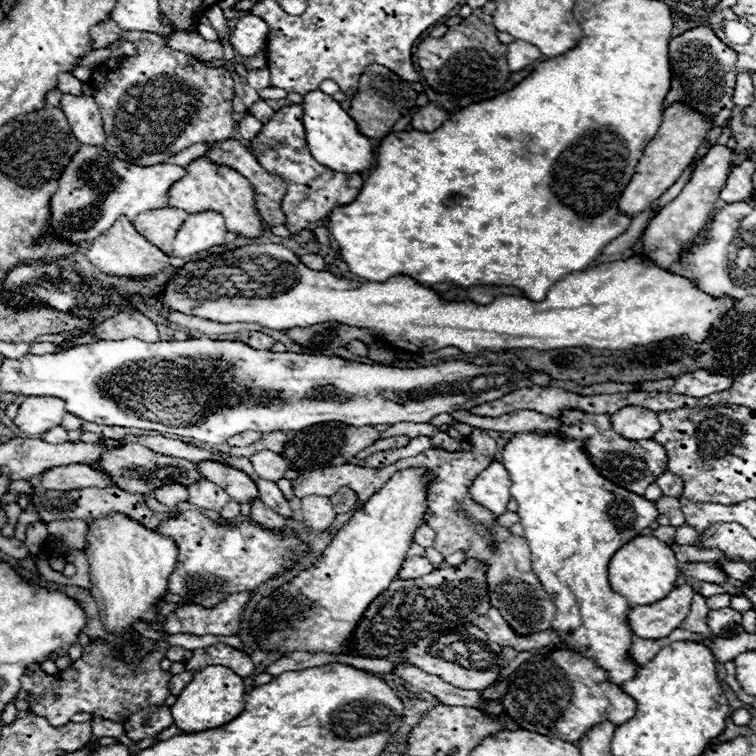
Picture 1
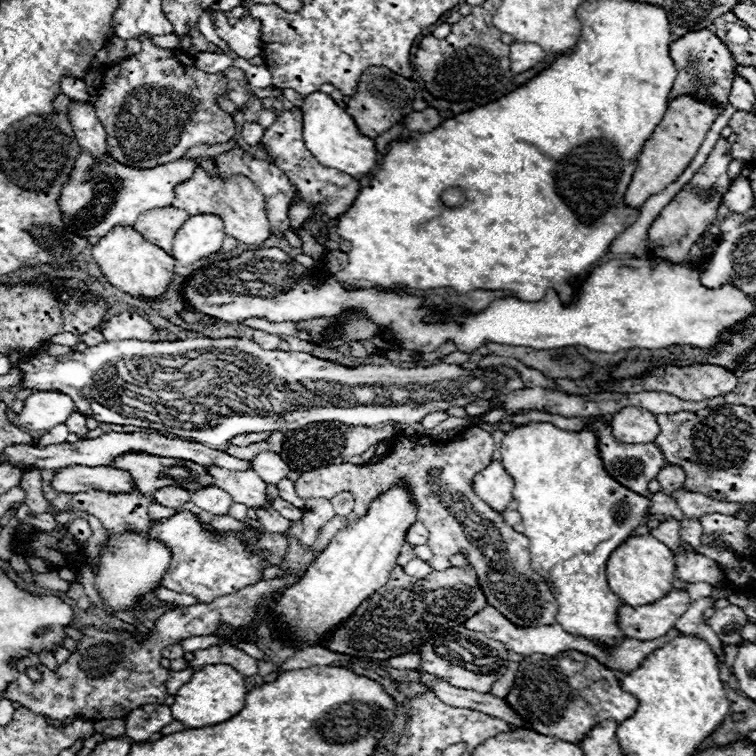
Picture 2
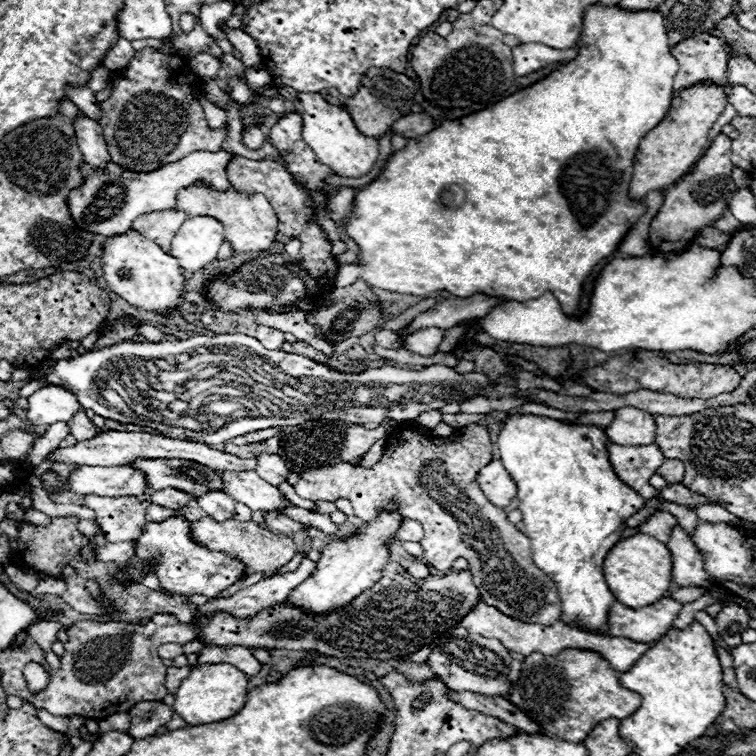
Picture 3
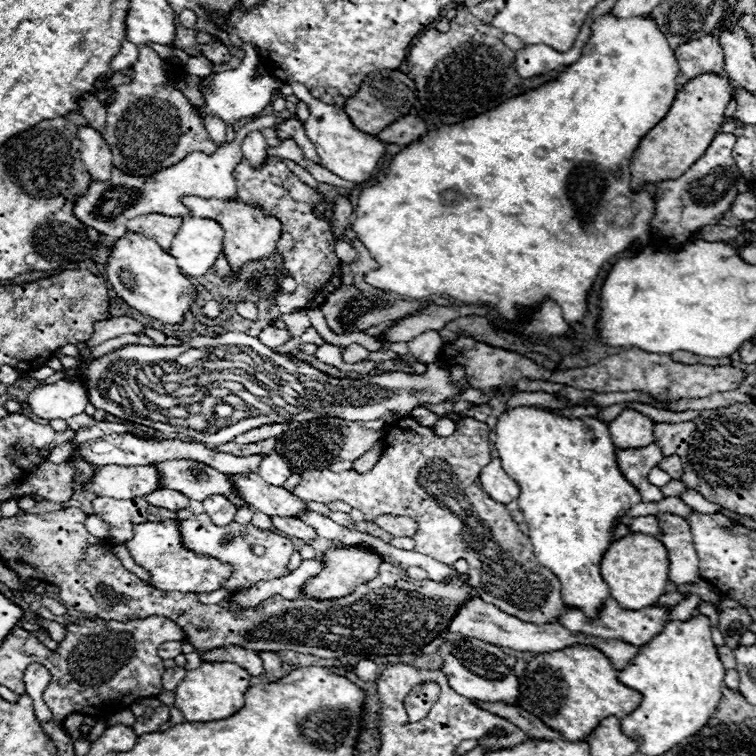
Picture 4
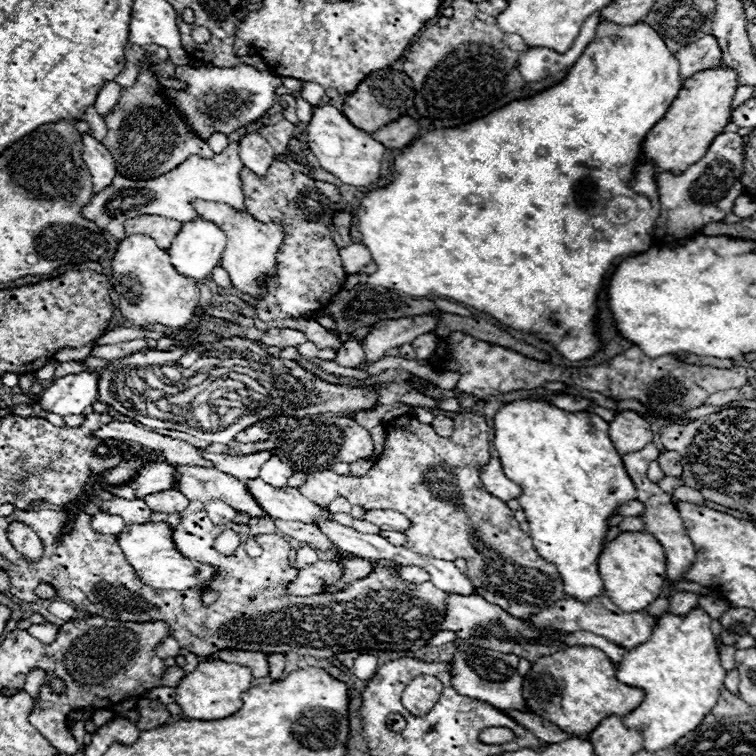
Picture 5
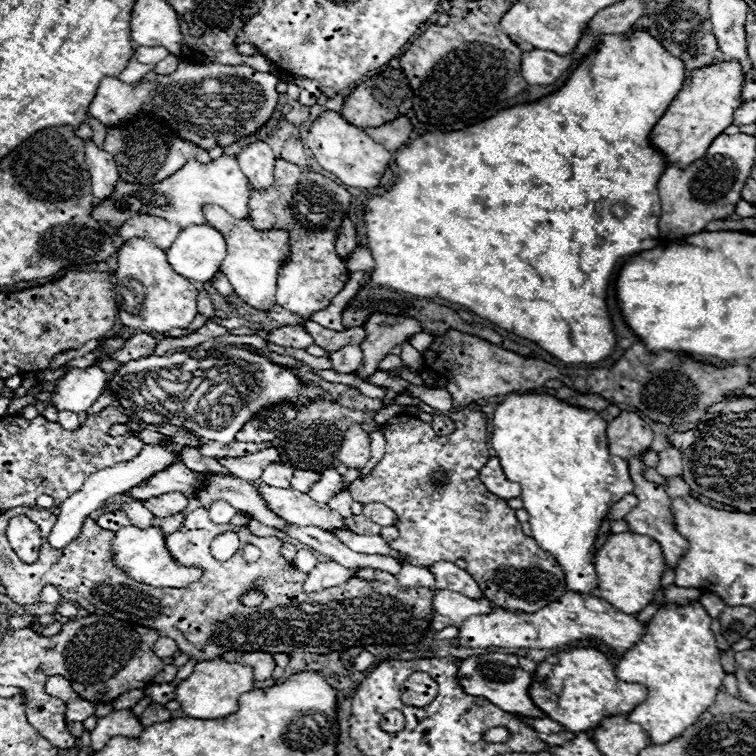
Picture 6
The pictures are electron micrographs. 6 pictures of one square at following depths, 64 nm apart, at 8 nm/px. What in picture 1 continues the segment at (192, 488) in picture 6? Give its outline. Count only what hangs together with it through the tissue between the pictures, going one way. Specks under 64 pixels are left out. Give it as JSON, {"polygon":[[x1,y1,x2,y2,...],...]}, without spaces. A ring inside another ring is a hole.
{"polygon":[[84,464,50,468,42,476,42,484,48,490,76,490,76,488,88,488,88,486,94,486,94,488,116,486,116,482,108,474,96,472,96,468,88,468]]}

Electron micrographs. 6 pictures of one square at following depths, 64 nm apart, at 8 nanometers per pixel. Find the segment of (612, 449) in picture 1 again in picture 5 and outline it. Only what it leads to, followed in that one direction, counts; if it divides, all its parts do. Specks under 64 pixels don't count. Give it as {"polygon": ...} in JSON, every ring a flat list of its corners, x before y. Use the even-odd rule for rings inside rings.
{"polygon":[[648,444,648,448,642,448,640,452,632,452,628,456,622,456,624,460,624,466,626,466,626,472,630,476,630,480,634,482,636,486,636,492,638,492,638,500,644,504,646,512,640,516,642,522,644,522,644,528,642,532,648,532,650,536,654,536,662,548,664,548,664,554,666,554,666,572,668,572,668,578,670,580,680,580,680,574,688,570,688,566,694,562,694,546,692,542,688,540,688,534,684,532,682,528,682,520,678,516,678,510,672,506,670,502,670,494,666,494,658,484,650,482,648,476,646,476,646,470,648,470,648,462,656,460,658,458,658,448,654,444]]}

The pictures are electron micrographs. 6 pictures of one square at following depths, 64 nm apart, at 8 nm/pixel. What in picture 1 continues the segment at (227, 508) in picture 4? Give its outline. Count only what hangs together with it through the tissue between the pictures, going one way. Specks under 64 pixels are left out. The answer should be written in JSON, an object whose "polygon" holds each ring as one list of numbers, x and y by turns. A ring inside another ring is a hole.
{"polygon":[[200,480,192,486,188,486,188,502,196,504,198,508,206,508,206,510,214,510,214,512,220,512,228,502,230,502,230,496,216,484,208,482,208,480]]}

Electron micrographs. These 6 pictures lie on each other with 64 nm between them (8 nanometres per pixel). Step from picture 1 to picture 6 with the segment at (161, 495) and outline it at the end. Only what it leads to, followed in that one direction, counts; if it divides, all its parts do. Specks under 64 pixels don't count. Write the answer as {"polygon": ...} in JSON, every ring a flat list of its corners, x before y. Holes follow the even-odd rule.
{"polygon":[[170,492,168,496,156,496,152,500,144,500,142,502,144,508,148,508,156,518,164,518,164,516,172,516,178,514,186,508,188,498,180,492]]}

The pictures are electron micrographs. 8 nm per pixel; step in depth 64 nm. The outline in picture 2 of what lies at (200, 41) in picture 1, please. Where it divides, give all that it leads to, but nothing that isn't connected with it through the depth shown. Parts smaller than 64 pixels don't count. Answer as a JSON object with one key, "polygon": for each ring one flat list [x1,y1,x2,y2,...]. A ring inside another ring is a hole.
{"polygon":[[162,36,162,38,156,38,156,46,160,48,172,48,172,50,180,50,180,46,188,46,190,44,190,38,184,36,182,40,178,36]]}

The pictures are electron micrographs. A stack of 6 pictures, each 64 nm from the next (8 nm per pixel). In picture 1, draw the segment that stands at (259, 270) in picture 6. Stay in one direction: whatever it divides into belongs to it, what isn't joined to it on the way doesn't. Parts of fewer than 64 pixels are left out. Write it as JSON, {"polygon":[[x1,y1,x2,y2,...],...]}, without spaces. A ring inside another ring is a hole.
{"polygon":[[206,156,188,164,186,176,182,180,178,180,170,188,168,194,170,194,168,206,182,208,188,214,196,214,196,212,204,212,204,210,220,212,226,220,226,230,236,236,244,236,248,240,254,240,254,238,260,238,264,232,262,218,258,216,258,210,256,210,256,192,254,192,252,184,248,182,248,178,234,172,232,168,216,166]]}

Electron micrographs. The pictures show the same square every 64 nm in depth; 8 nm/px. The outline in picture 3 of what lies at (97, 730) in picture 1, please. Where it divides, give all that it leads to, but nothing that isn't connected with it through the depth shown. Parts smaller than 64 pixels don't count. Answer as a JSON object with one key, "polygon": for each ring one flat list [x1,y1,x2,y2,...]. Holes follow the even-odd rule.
{"polygon":[[124,712,120,716,110,716,100,722,100,730,128,730,130,728,130,714]]}

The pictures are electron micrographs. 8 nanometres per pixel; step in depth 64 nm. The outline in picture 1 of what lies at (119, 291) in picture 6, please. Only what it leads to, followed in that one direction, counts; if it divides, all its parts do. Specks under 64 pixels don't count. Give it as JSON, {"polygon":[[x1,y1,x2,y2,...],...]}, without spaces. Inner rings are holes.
{"polygon":[[120,218,108,232,98,236,92,242,92,246,86,250,86,256,104,274,130,278,130,280,152,278,154,274,158,274,158,272,162,272,164,268,170,266,170,256,160,252,160,248,156,248,148,240,144,240,144,236,140,236,126,218]]}

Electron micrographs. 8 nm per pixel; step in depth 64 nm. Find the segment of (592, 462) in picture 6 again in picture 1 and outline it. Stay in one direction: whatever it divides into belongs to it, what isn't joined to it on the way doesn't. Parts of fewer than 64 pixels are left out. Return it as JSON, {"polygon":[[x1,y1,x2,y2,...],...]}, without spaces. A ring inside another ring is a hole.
{"polygon":[[516,410,510,414,502,414,498,418,476,416,470,412,452,412,450,416,472,428,520,432,506,442,502,450,502,464,508,470,512,480,510,494,518,502,518,516,524,526,524,538,532,552,534,574,540,576,542,586,546,588,548,594,552,594,552,600,556,604,556,616,552,620,552,628,560,630,560,636,574,646,572,648,574,652,596,660,608,672,608,678,614,684,618,686,624,684,636,674,636,666,632,664,632,660,628,660,628,646,632,644,632,632,628,630,626,614,630,610,630,604,628,600,624,600,624,596,616,594,610,588,608,562,622,544,640,536,640,532,658,518,658,510,654,502,642,496,636,496,628,492,626,488,612,484,610,480,604,480,604,476,596,472,590,456,584,452,584,444,586,444,584,440,564,440,558,434,540,432,540,430,558,430,560,428,558,418,552,418,534,410]]}

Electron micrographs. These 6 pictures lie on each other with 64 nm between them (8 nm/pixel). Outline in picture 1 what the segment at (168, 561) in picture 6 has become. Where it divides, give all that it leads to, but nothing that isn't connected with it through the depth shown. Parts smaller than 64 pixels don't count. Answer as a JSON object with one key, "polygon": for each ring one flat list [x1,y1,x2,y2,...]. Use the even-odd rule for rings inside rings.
{"polygon":[[186,510,164,520,156,532,172,538,178,548,178,560,168,578,168,590,186,596,190,604,202,604,206,608,216,606,230,594,254,590,270,578,276,578,278,572,292,566,294,554,306,552,306,546,300,546,298,540,286,532,268,532,260,524,250,522,220,526,198,510]]}

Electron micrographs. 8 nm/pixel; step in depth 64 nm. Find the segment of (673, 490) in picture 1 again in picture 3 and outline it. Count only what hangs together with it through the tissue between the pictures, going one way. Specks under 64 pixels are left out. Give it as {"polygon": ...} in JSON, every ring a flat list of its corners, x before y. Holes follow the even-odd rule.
{"polygon":[[664,460,658,472,668,480,668,484,676,484,684,478,684,464,680,460]]}

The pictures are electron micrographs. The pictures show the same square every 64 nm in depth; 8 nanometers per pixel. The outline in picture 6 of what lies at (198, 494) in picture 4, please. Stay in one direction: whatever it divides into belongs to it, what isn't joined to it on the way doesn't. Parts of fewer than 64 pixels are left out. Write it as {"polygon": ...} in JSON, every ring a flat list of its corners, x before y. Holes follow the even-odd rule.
{"polygon":[[214,474,210,486,200,492,198,500,202,502,204,508,208,508,216,500,226,500,238,512,246,512,246,514,250,514,250,518,254,518,266,526,272,526,276,530,284,530,288,526,288,522,284,518,276,516,268,508,268,504,262,500,258,488,254,484,248,484,246,480,236,480,230,476]]}

